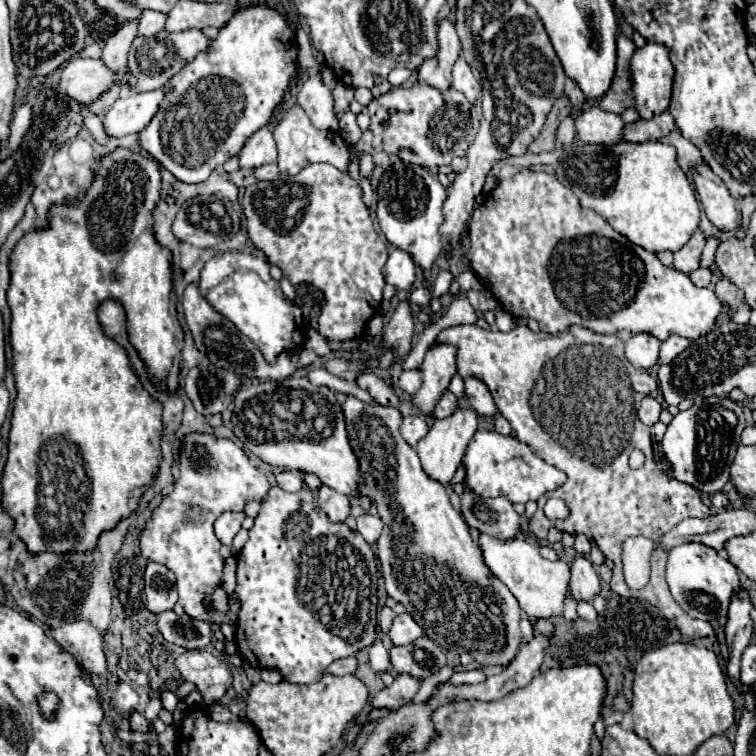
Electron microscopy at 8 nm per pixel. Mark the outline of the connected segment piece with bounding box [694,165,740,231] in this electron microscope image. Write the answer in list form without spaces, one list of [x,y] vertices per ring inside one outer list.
[[[698,165],[694,173],[694,183],[708,219],[720,231],[736,231],[740,217],[738,201],[730,195],[724,181],[718,175],[714,175],[710,167]]]

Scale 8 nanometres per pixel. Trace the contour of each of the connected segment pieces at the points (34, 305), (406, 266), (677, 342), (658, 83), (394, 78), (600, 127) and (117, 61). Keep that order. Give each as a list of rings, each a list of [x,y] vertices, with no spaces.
[[[116,149],[108,157],[100,161],[100,167],[96,171],[96,177],[92,181],[92,187],[84,195],[76,207],[52,207],[48,213],[50,225],[48,229],[32,231],[20,239],[16,245],[16,255],[12,255],[12,279],[8,288],[8,306],[11,311],[10,345],[12,345],[12,375],[16,381],[18,397],[14,399],[12,409],[12,427],[10,427],[10,439],[8,439],[8,459],[4,465],[2,475],[2,509],[14,519],[14,533],[24,541],[26,549],[30,553],[86,553],[94,551],[98,545],[98,537],[104,531],[114,529],[124,517],[136,511],[140,497],[144,491],[152,485],[158,463],[160,463],[160,437],[162,437],[162,407],[160,401],[154,401],[148,391],[138,383],[136,373],[130,369],[126,351],[112,339],[108,339],[98,323],[96,309],[104,299],[116,299],[122,303],[126,311],[126,321],[130,327],[130,343],[138,351],[140,359],[144,361],[150,379],[160,379],[160,383],[168,377],[172,359],[176,353],[182,351],[184,345],[184,331],[180,327],[178,315],[176,315],[176,303],[172,299],[172,269],[170,259],[172,253],[166,247],[160,247],[154,239],[152,231],[152,209],[156,207],[160,199],[160,169],[158,163],[150,157],[132,153],[130,149]]]
[[[392,249],[382,273],[384,273],[386,283],[394,285],[396,289],[410,289],[414,283],[416,265],[414,265],[414,259],[406,251]]]
[[[670,335],[662,347],[660,347],[660,363],[670,363],[680,351],[684,351],[688,347],[688,339],[680,337],[680,335]]]
[[[646,43],[630,59],[630,89],[634,95],[634,109],[642,119],[652,119],[668,109],[672,95],[672,63],[668,59],[668,49],[658,43]]]
[[[394,69],[394,71],[388,75],[388,81],[390,81],[392,87],[400,87],[400,85],[406,83],[410,77],[412,77],[412,71],[410,71],[410,69]]]
[[[590,105],[574,115],[574,127],[578,139],[584,143],[612,145],[622,141],[620,135],[624,131],[624,121],[616,113],[608,113],[596,105]]]
[[[124,23],[104,45],[102,61],[114,73],[126,73],[126,55],[138,35],[138,23]]]

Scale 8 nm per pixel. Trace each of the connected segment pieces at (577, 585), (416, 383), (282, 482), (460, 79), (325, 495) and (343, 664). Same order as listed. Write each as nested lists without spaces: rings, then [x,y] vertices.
[[[576,555],[570,565],[570,591],[576,601],[592,601],[596,593],[600,593],[600,577],[596,575],[596,569],[584,555]]]
[[[410,369],[400,373],[400,389],[409,394],[416,393],[422,385],[422,372],[420,369]]]
[[[280,471],[276,473],[276,483],[284,489],[284,491],[290,491],[290,493],[296,493],[302,489],[304,481],[302,481],[302,475],[298,471]]]
[[[460,57],[454,65],[454,71],[452,71],[452,87],[460,93],[464,93],[464,97],[470,101],[470,103],[476,103],[478,97],[480,97],[480,81],[472,75],[468,63],[464,63],[464,59]]]
[[[326,485],[318,489],[318,503],[332,519],[332,523],[344,523],[344,519],[350,515],[350,499]]]
[[[346,657],[346,659],[340,659],[336,663],[332,663],[328,667],[326,673],[334,673],[334,675],[348,675],[348,673],[354,673],[358,669],[358,661],[356,657]]]

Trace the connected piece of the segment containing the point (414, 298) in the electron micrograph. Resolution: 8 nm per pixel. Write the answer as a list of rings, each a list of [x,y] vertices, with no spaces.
[[[418,287],[418,289],[414,289],[412,293],[410,293],[410,297],[408,297],[408,301],[411,304],[428,306],[430,304],[430,291],[426,289],[426,287]]]

